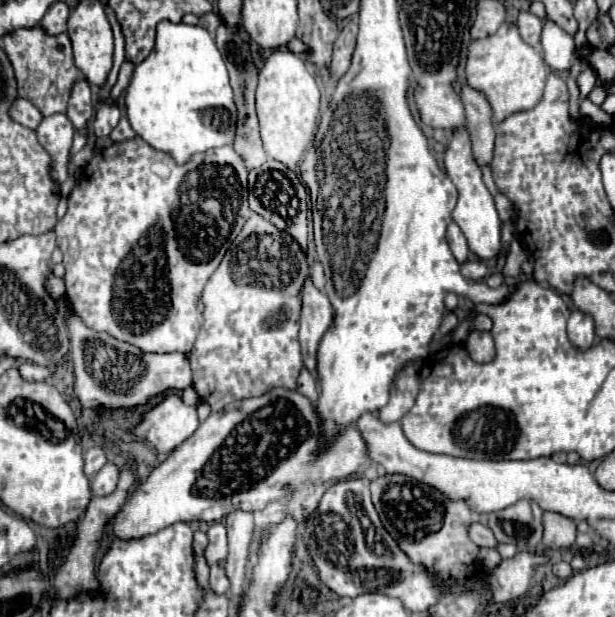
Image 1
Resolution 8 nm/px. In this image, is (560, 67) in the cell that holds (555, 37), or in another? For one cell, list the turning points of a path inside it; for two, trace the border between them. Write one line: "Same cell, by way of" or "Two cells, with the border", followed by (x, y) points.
Same cell, by way of (561, 55)

